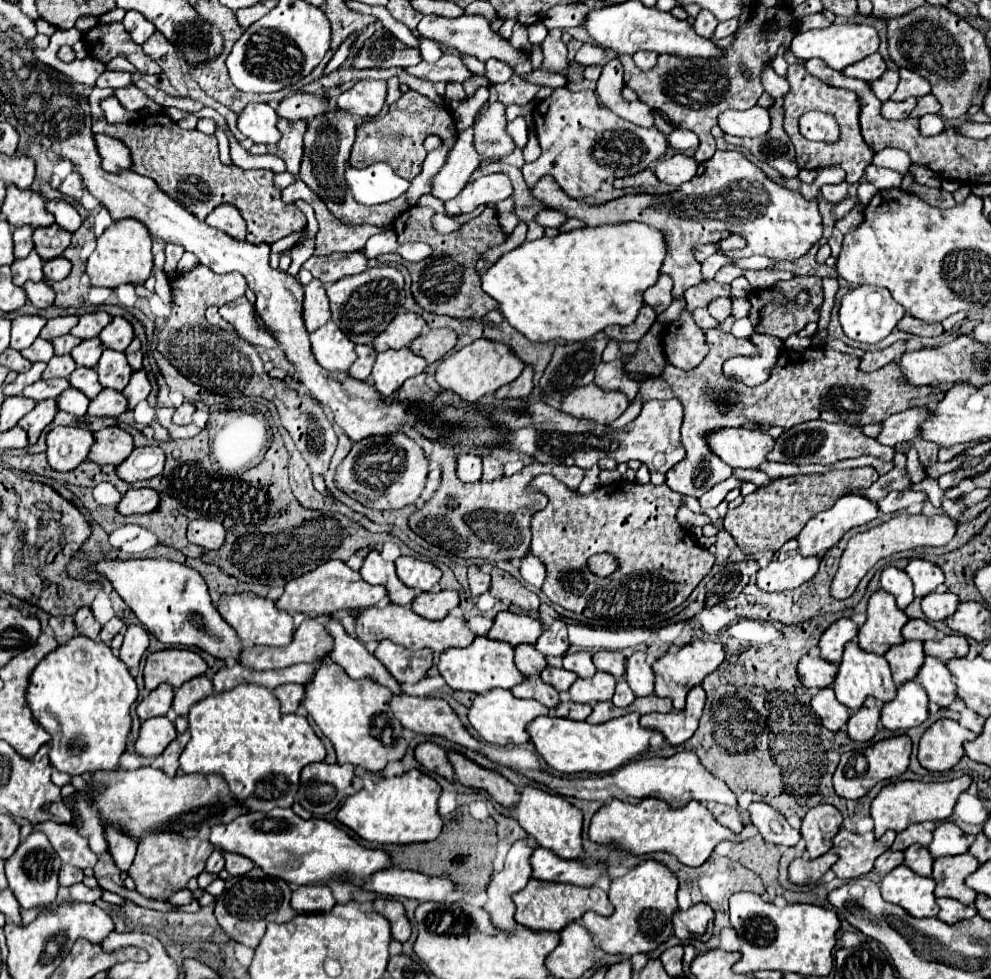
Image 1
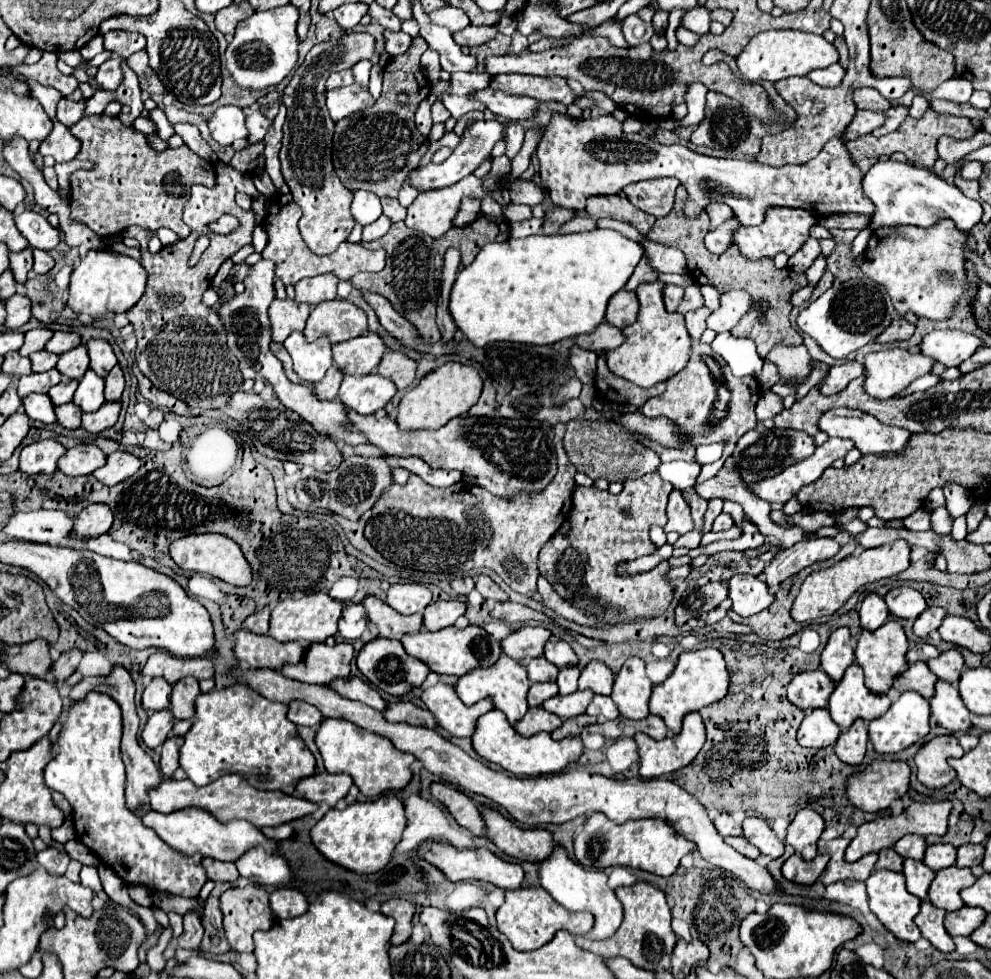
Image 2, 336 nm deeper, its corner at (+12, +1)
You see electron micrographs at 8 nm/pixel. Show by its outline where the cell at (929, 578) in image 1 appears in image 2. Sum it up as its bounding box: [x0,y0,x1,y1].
[884,586,926,618]

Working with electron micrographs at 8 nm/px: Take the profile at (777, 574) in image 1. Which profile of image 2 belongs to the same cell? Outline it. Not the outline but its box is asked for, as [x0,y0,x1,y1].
[728,574,774,616]

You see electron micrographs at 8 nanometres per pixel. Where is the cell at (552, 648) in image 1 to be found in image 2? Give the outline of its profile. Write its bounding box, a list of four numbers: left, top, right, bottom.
[544,638,578,668]

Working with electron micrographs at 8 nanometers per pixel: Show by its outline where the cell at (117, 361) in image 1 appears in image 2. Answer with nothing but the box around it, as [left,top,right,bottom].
[74,370,104,412]

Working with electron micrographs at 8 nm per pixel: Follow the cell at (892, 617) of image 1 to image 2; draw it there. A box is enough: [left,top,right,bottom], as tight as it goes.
[854,620,908,694]

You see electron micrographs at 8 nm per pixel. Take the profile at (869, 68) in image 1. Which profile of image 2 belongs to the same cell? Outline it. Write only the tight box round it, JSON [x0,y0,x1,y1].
[808,64,846,86]

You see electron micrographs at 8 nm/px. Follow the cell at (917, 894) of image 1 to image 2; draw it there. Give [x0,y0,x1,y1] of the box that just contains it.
[866,870,920,942]

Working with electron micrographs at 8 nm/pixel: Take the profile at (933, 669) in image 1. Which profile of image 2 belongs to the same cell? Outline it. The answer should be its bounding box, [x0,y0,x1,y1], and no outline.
[930,680,972,732]

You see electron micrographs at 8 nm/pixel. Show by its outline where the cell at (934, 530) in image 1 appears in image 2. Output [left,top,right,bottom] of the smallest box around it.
[792,540,910,622]

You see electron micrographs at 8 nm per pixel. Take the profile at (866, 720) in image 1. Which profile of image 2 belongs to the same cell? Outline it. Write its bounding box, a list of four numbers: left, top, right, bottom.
[834,718,868,764]

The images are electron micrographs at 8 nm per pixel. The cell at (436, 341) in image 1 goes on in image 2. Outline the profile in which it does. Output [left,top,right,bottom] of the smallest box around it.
[378,350,416,390]

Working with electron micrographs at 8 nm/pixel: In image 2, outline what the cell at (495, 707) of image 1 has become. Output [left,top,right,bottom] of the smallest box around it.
[422,684,494,736]

